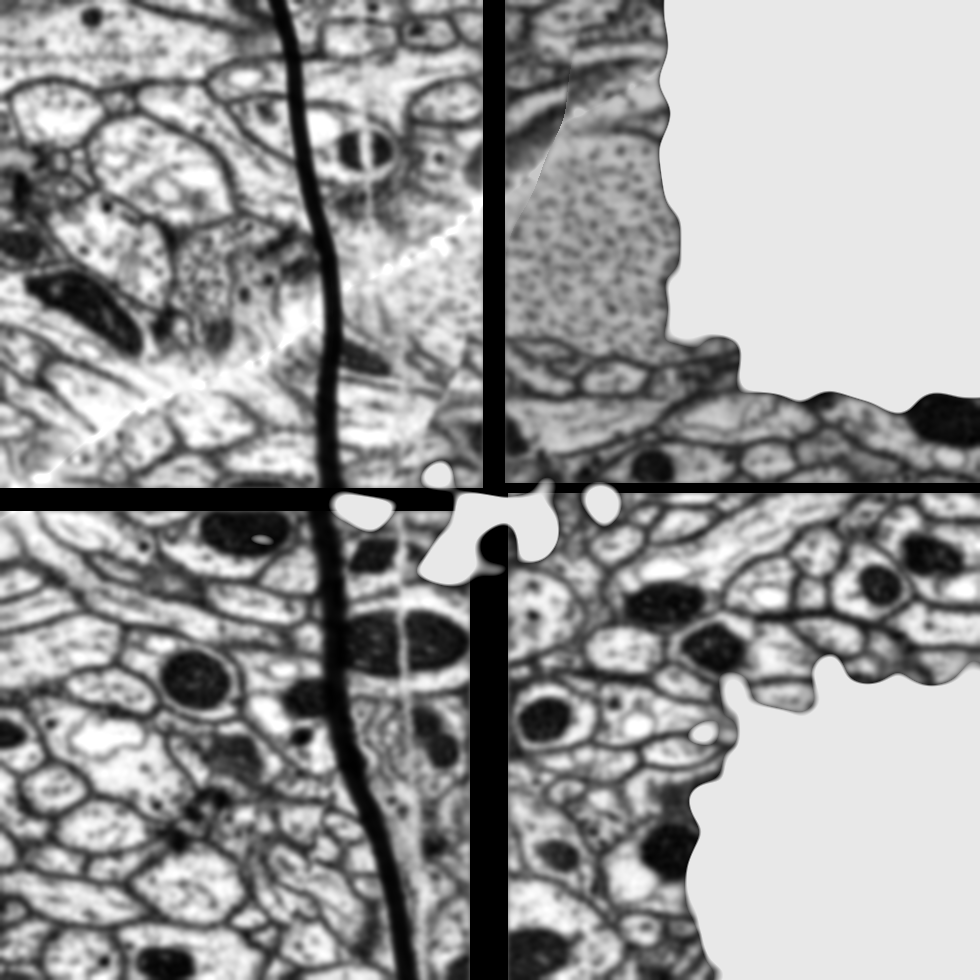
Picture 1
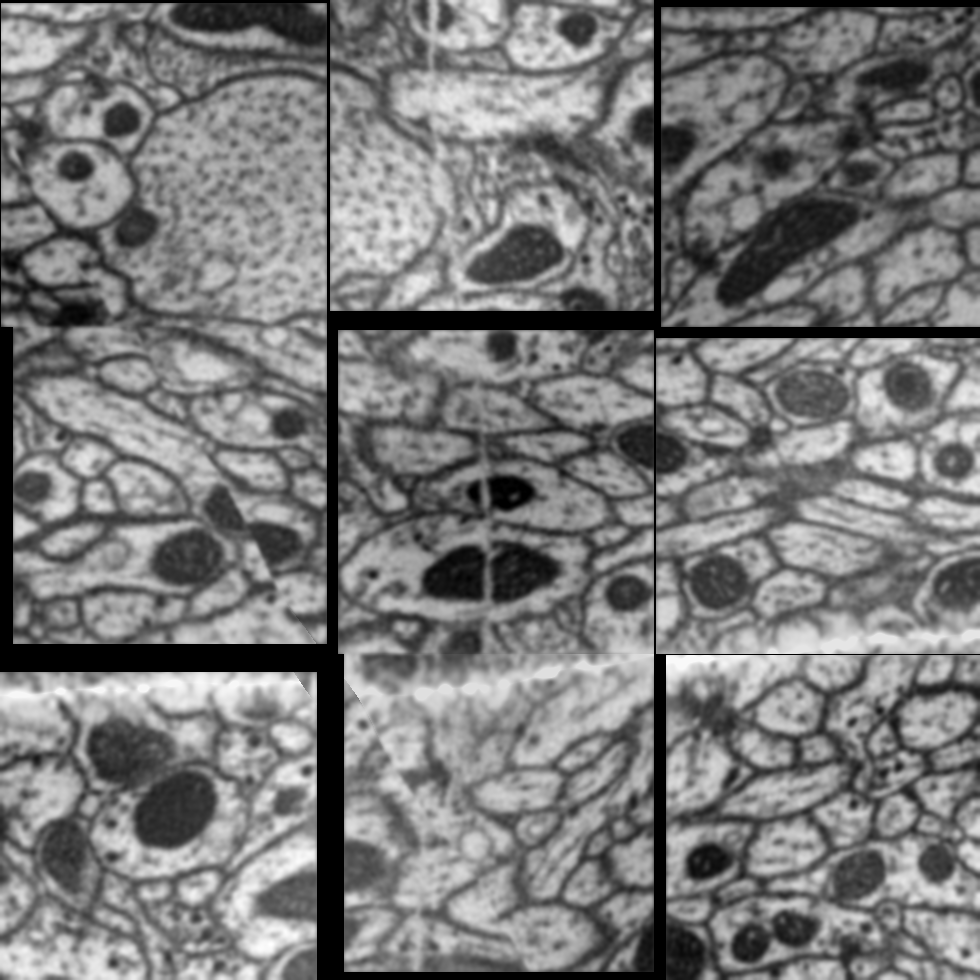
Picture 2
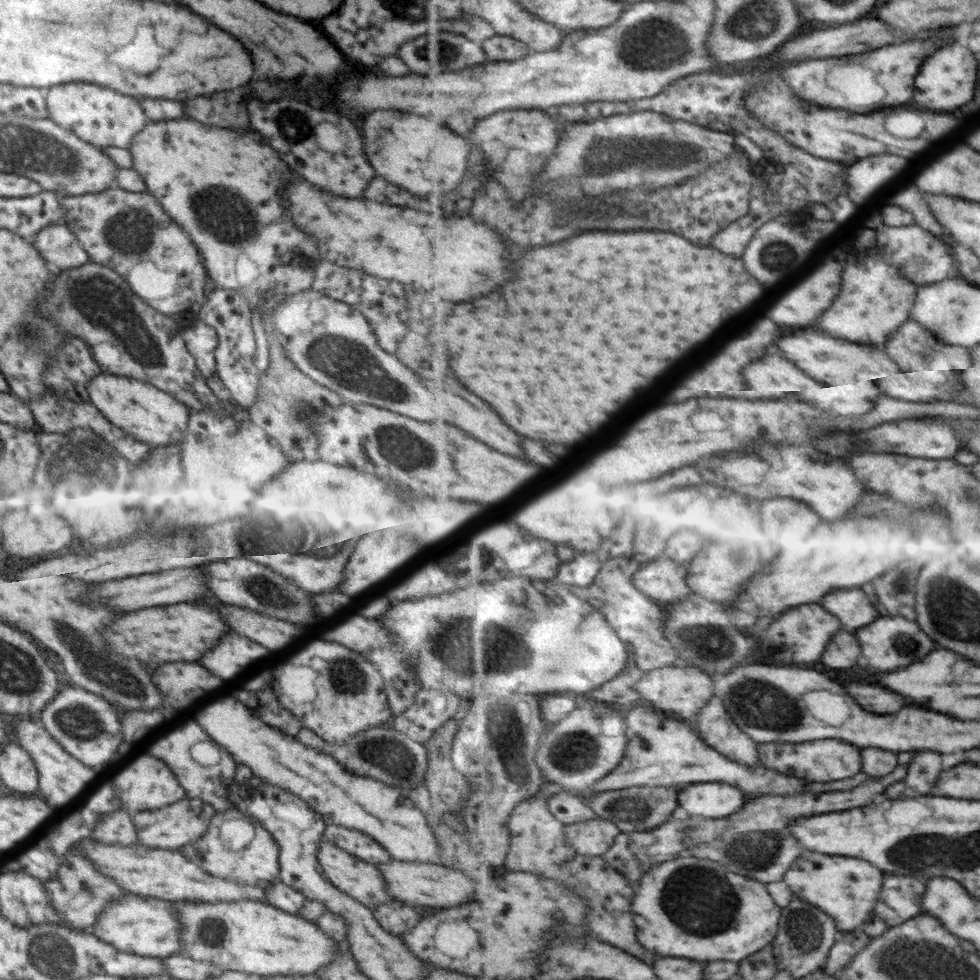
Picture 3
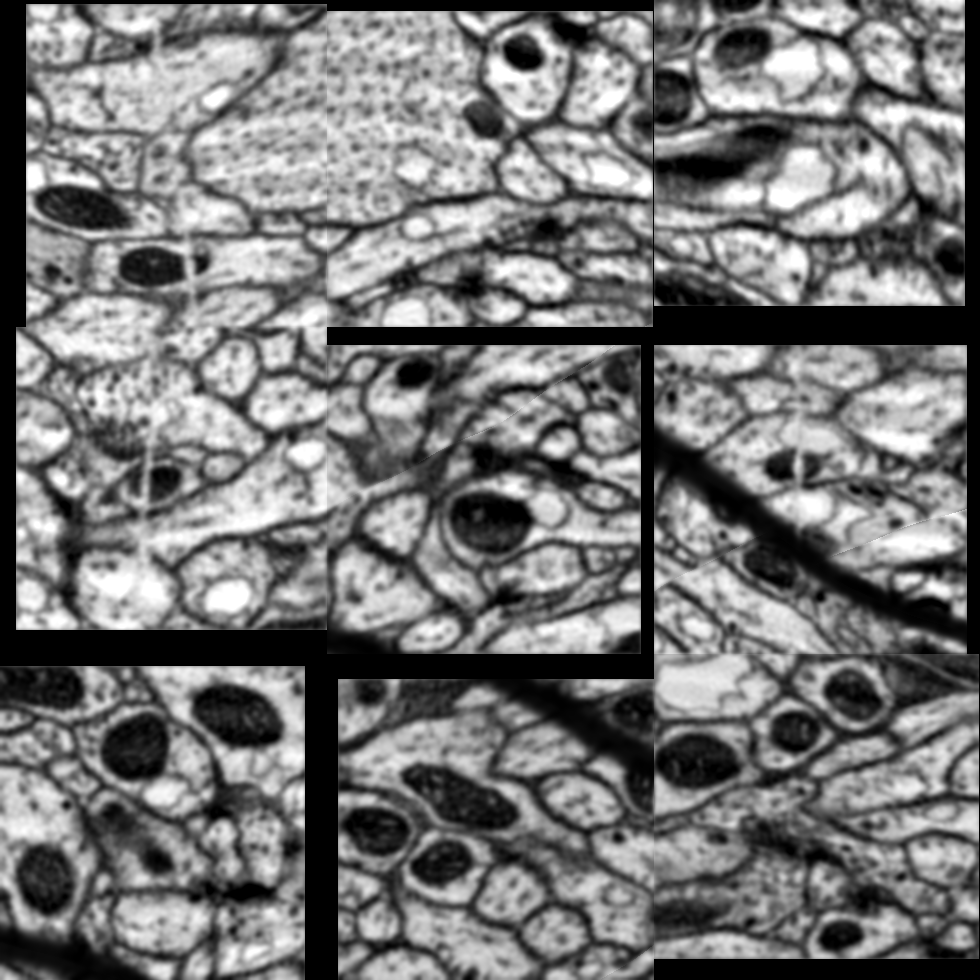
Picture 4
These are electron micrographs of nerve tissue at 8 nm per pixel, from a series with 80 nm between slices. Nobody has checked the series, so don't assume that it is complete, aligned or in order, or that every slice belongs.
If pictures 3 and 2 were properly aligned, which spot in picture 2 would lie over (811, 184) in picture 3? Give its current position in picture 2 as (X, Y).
(88, 47)

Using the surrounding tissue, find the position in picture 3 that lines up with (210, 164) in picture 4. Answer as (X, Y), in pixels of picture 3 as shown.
(472, 352)

